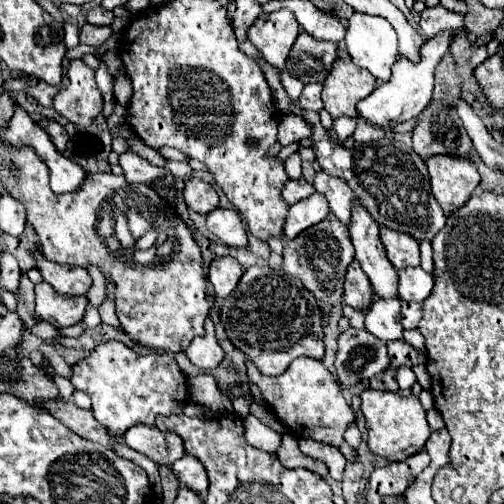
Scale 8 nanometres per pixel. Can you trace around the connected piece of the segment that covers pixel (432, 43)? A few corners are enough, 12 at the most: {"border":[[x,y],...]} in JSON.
{"border":[[451,32],[423,44],[417,62],[399,58],[391,80],[359,102],[359,116],[385,130],[417,118]]}

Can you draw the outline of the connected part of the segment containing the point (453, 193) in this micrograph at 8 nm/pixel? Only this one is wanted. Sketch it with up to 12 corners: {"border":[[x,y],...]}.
{"border":[[431,156],[431,192],[445,214],[479,184],[471,158]]}

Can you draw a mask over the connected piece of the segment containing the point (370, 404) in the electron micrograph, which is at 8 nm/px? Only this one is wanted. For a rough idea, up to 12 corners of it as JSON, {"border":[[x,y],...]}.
{"border":[[367,388],[371,452],[391,462],[431,436],[413,394]]}

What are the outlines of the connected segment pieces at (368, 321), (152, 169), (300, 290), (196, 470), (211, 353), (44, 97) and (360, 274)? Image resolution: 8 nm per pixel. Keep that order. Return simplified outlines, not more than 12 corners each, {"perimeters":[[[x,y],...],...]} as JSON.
{"perimeters":[[[379,298],[365,328],[385,342],[403,338],[397,298]],[[135,152],[119,156],[131,184],[151,184],[165,176],[165,168],[153,166]],[[245,270],[227,338],[267,376],[323,358],[321,310],[297,278]],[[195,456],[171,466],[177,480],[205,496],[207,470]],[[206,319],[203,336],[193,338],[185,354],[203,371],[223,362],[225,352]],[[47,82],[27,90],[39,104],[53,106],[53,98],[63,86]],[[359,260],[347,268],[343,300],[355,310],[367,310],[371,282]]]}

